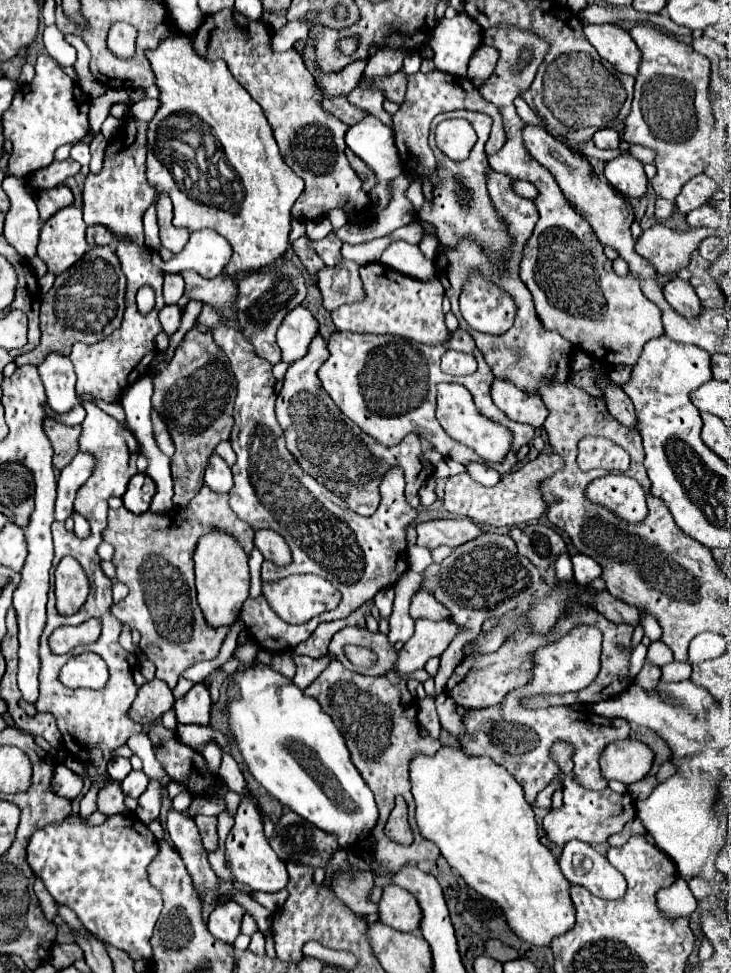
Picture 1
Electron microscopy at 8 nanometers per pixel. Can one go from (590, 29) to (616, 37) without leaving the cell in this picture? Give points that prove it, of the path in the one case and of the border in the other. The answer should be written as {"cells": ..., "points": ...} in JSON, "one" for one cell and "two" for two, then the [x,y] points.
{"cells":"one","points":[[607,39]]}

